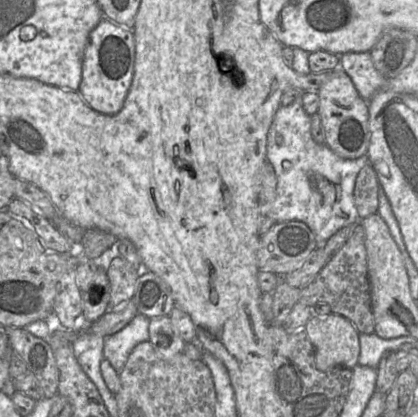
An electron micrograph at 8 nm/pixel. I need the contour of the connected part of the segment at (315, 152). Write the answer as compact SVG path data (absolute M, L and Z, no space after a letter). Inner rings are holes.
M302 95L290 105L277 109L267 134L266 160L272 164L277 177L273 206L276 223L292 220L304 222L319 245L324 244L341 228L360 223L353 191L359 171L365 165L370 165L368 157L364 155L357 159L341 158L326 144L316 143L311 136L311 116L303 108ZM278 134L282 137L281 144L276 142ZM310 173L319 174L334 185L336 199L332 206L324 206L322 195L312 187Z

